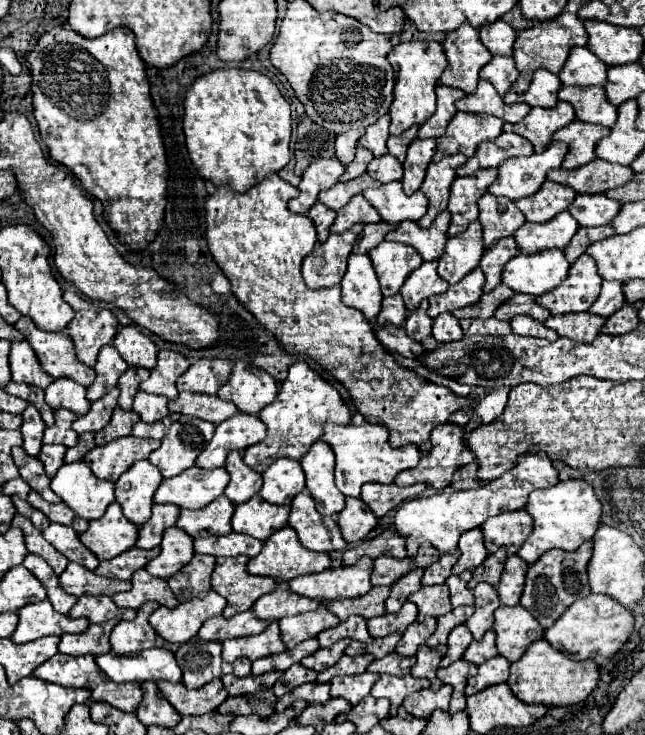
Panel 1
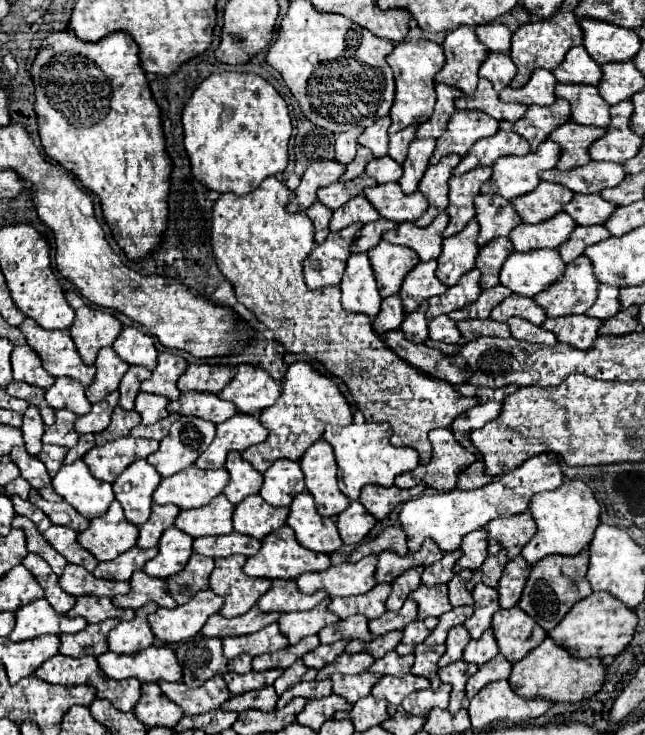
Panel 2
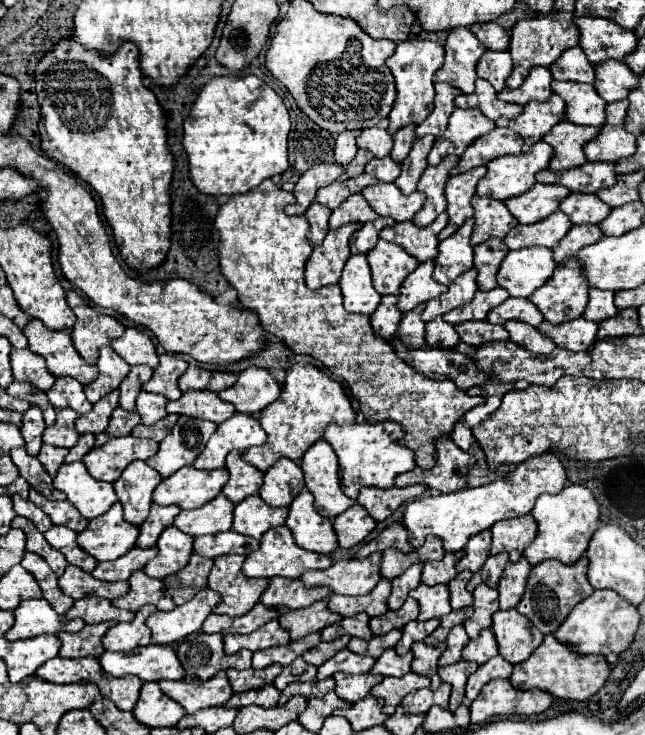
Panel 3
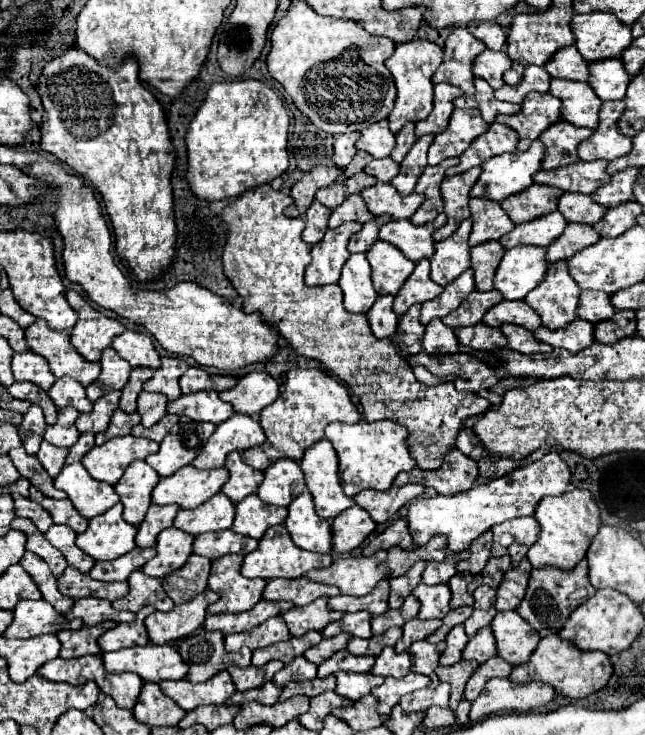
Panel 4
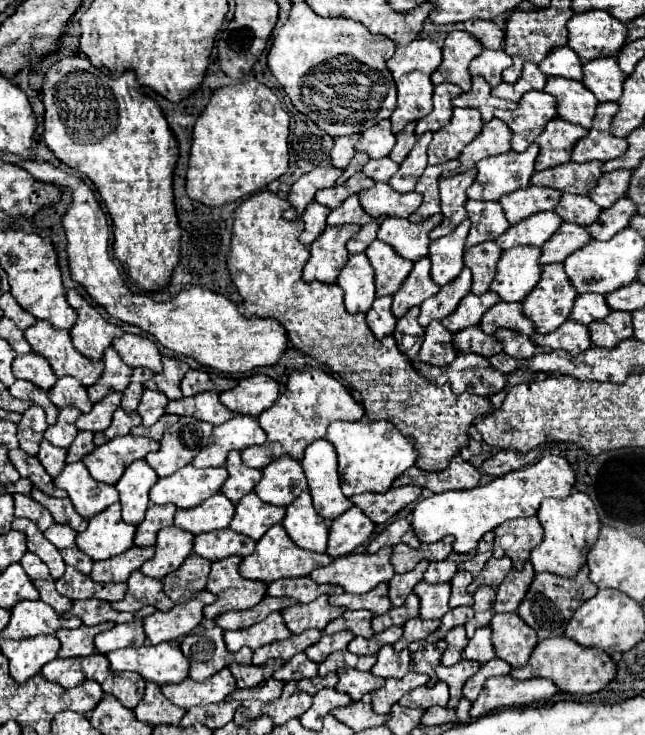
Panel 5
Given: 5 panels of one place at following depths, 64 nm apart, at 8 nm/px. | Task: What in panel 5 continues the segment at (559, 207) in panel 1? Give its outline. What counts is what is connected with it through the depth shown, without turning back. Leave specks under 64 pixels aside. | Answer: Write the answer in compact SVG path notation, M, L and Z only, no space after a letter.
M528 186L514 190L510 194L504 194L500 200L500 206L504 208L506 220L510 224L518 224L520 220L544 212L544 210L554 210L562 192L556 192L552 188L540 188L540 186Z

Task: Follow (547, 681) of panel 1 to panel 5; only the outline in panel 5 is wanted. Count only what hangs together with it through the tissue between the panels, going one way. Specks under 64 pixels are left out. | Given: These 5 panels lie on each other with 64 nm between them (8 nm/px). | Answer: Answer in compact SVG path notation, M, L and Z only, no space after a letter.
M556 636L556 638L548 638L548 640L538 642L530 654L528 664L524 668L514 668L510 674L516 680L550 678L562 692L586 696L586 694L600 692L616 676L616 664L600 648L586 648L566 636Z

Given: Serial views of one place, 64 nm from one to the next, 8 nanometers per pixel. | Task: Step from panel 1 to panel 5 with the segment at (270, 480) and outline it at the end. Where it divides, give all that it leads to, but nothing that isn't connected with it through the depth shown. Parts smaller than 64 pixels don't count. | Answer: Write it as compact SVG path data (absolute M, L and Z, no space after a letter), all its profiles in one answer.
M280 456L272 460L262 470L262 480L256 484L254 492L262 502L274 506L288 506L292 500L306 490L306 476L298 460L290 456Z

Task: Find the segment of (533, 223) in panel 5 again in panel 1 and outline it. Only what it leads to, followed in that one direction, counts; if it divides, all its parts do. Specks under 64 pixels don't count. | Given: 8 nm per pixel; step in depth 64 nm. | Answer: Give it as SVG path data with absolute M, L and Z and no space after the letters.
M560 212L544 224L526 222L514 232L514 240L524 254L534 254L548 248L566 248L578 230L578 222L568 214Z

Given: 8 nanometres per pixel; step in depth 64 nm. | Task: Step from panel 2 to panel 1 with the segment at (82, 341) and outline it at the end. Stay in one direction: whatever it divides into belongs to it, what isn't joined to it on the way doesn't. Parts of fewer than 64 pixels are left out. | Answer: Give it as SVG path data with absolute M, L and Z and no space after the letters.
M66 290L64 300L76 310L74 320L68 324L68 334L74 340L76 356L94 366L102 346L110 344L118 332L118 320L108 308L100 308L96 302L82 298L76 292Z

